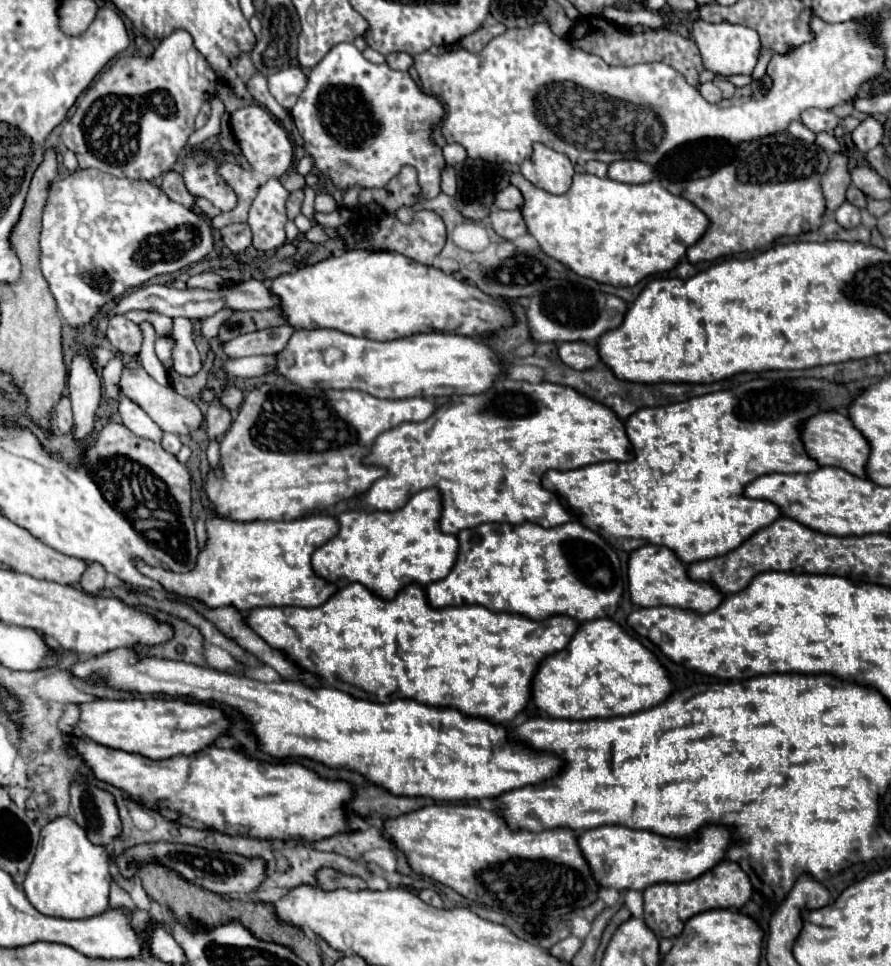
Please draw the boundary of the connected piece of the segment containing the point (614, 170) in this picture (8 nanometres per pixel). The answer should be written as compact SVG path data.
M620 159L608 165L608 177L620 183L648 183L654 179L654 171L638 159Z

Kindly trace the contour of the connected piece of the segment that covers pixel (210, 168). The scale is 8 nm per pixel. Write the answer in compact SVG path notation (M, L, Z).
M196 149L184 157L182 177L190 195L208 199L220 211L230 211L236 207L236 193L216 175L218 163L216 153L202 153Z

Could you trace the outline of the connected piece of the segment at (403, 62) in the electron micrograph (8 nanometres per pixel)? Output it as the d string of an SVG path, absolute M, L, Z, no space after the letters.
M390 53L386 55L386 63L392 67L392 69L398 69L398 71L408 71L408 67L412 65L412 57L408 53Z

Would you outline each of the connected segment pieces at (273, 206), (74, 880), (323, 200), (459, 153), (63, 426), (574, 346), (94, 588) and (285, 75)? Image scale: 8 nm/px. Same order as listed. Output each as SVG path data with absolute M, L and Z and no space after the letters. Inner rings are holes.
M270 179L266 185L260 187L248 217L256 249L270 251L270 249L280 249L286 243L284 203L288 195L290 193L280 185L278 179Z
M56 817L48 821L40 833L38 849L22 889L28 901L44 915L86 919L108 907L110 881L110 855L106 847L94 845L84 827L80 827L72 817Z
M319 193L315 197L314 209L321 213L331 213L339 208L338 203L328 193Z
M452 143L452 145L446 145L446 147L444 147L444 159L446 159L448 165L456 165L456 163L464 161L466 157L468 157L468 155L466 155L466 149L464 149L462 145Z
M62 397L62 399L60 399L60 403L56 405L54 415L56 415L56 417L54 417L54 423L56 423L58 431L60 431L62 435L70 433L70 429L72 429L72 409L70 409L68 397Z
M562 343L558 355L572 369L592 369L600 363L596 343Z
M88 563L88 569L80 581L80 587L90 593L90 595L98 595L100 591L106 589L106 571L100 563Z
M288 67L268 77L268 91L282 107L292 107L298 95L302 93L304 85L306 85L306 77L300 67Z

